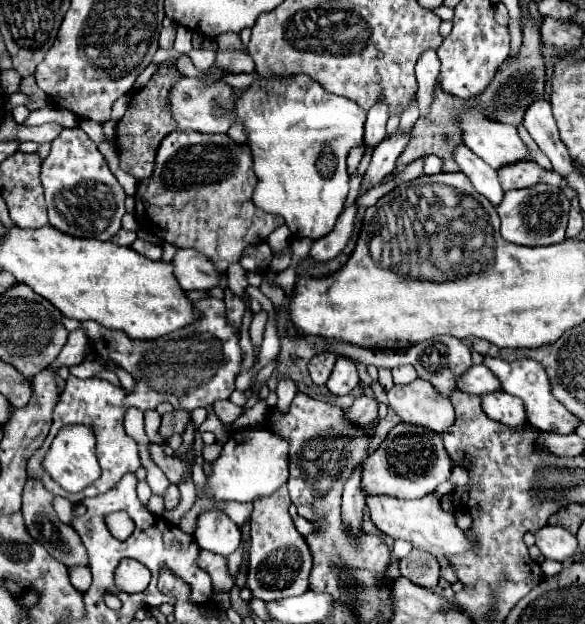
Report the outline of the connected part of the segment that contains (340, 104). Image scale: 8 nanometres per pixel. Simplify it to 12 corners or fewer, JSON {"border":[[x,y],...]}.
{"border":[[305,79],[235,95],[253,201],[333,231],[367,113]]}

